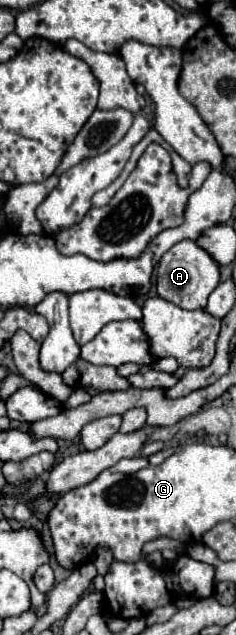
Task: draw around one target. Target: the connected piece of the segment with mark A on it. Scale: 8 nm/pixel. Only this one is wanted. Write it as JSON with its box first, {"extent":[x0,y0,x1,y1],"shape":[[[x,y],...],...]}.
{"extent":[157,240,219,310],"shape":[[[183,240],[175,244],[169,252],[163,254],[157,268],[157,294],[163,300],[173,302],[175,306],[185,310],[205,308],[205,302],[217,284],[219,284],[217,262],[205,250],[201,250],[193,240]]]}

